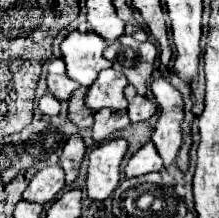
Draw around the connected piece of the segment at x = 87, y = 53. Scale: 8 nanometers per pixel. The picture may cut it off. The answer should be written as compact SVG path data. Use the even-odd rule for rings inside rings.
M68 32L68 36L60 44L68 78L88 88L96 80L100 70L112 66L110 60L102 56L106 46L106 40L102 40L94 32Z

